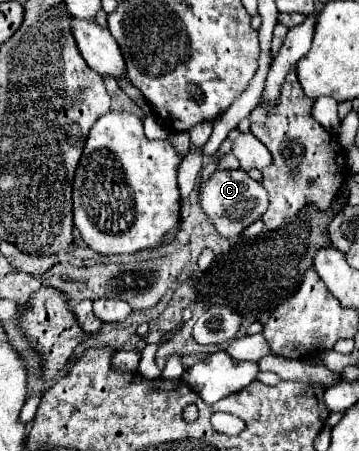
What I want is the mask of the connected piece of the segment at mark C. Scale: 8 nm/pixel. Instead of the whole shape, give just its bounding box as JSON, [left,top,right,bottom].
[200,170,268,238]

